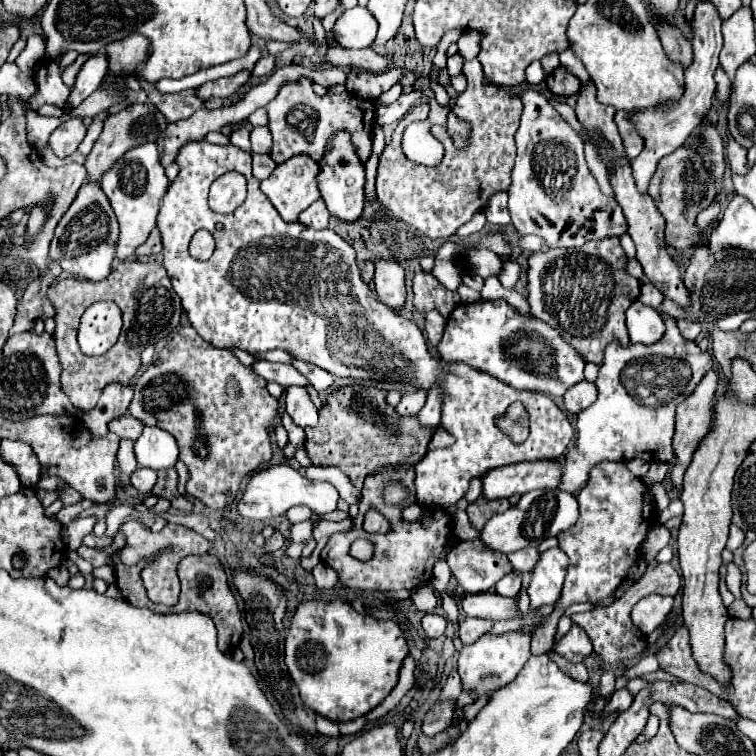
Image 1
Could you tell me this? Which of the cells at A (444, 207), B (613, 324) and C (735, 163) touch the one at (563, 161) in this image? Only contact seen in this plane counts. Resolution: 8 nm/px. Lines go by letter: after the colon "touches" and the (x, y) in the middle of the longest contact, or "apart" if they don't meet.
A: touches (515, 155)
B: touches (584, 243)
C: apart

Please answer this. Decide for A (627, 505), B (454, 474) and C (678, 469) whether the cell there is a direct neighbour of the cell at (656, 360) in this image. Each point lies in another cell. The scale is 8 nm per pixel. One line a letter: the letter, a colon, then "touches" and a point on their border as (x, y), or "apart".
A: touches (595, 466)
B: touches (570, 444)
C: touches (675, 415)

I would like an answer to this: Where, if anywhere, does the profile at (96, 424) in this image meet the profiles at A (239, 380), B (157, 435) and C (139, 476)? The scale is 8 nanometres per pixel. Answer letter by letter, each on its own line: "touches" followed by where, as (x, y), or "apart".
A: touches (131, 400)
B: apart
C: apart

